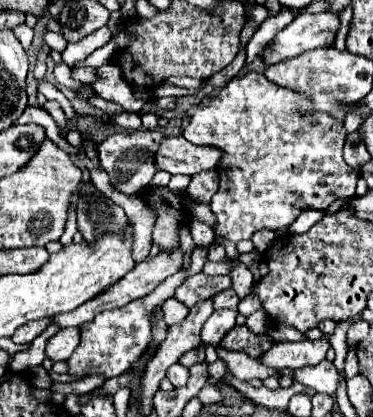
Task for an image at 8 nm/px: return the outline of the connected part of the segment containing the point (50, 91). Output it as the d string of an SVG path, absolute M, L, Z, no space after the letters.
M48 82L42 83L40 84L38 91L42 93L47 100L57 101L64 110L67 119L71 120L75 116L76 112L72 108L66 96L54 85Z

